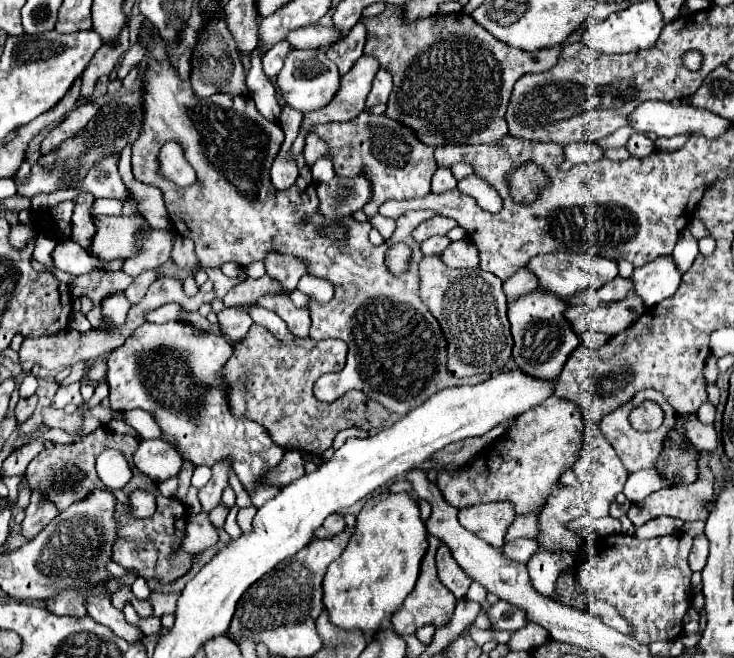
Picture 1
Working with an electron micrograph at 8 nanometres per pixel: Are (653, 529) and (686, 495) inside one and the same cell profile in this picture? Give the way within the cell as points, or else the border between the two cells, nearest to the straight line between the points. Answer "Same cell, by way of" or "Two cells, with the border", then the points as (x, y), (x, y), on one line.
Two cells, with the border (636, 527), (640, 527), (660, 516), (679, 518), (683, 522)

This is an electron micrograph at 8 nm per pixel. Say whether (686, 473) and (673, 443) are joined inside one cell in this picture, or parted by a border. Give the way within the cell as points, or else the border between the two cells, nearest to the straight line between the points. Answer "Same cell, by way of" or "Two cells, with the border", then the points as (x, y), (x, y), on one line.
Same cell, by way of (673, 460)

